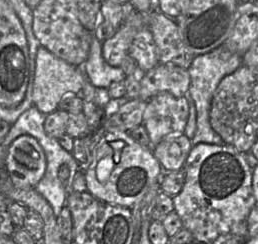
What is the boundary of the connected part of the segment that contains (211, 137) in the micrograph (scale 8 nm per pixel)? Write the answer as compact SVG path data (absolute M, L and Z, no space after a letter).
M223 44L218 48L202 55L196 55L188 68L190 75L190 87L188 90L189 118L194 112L194 105L197 111L197 123L195 135L192 139L193 145L208 143L225 145L221 136L214 131L210 124L210 108L214 92L220 81L227 75L233 73L242 65L242 58L236 53L230 52Z

